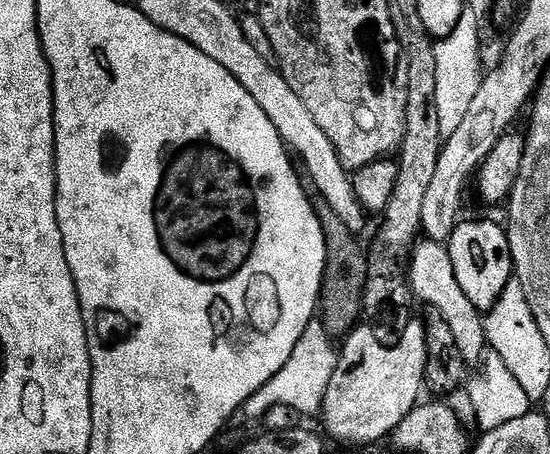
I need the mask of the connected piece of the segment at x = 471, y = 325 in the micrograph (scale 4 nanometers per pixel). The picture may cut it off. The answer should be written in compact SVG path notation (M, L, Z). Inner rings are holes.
M429 240L417 241L410 259L406 275L413 295L416 294L425 302L425 307L442 312L447 326L451 329L454 341L458 344L458 352L470 364L476 364L483 359L488 346L488 335L484 332L484 318L474 304L466 297L466 292L458 284L458 276L454 276L454 264L448 255L447 245Z

